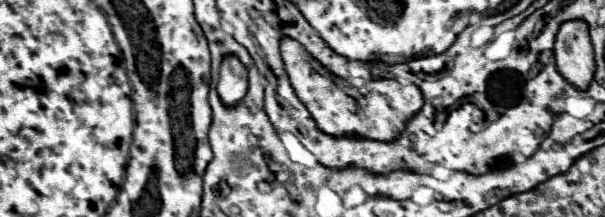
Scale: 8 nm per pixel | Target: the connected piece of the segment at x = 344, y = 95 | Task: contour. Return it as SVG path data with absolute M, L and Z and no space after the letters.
M289 37L281 39L281 57L297 97L311 113L317 127L331 137L357 137L391 143L405 131L409 119L413 119L423 107L419 87L401 85L395 79L375 79L365 83L361 89L347 87L339 77L313 59L301 43Z

